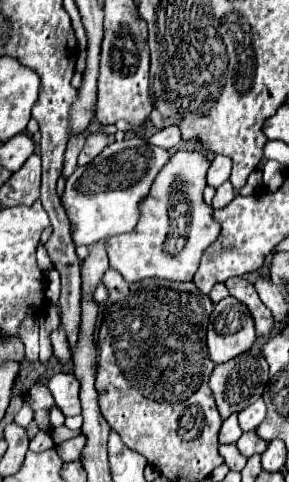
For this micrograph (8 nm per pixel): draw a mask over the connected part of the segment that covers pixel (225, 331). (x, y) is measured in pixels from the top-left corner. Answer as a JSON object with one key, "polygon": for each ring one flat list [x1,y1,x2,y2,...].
{"polygon":[[232,296,220,300,208,322,208,354,214,364,232,360,234,356,250,350,256,342,254,322,244,304]]}

